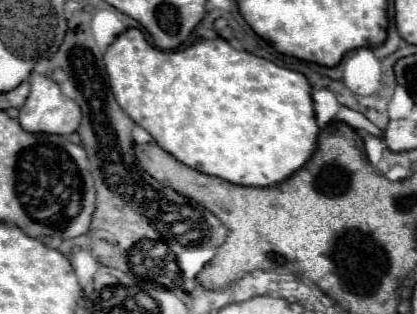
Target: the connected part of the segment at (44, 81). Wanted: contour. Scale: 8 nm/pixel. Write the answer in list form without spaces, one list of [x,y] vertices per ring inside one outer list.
[[[32,72],[30,84],[32,84],[30,96],[20,108],[20,118],[18,118],[20,126],[28,132],[48,132],[48,134],[62,134],[62,136],[76,132],[80,126],[80,106],[72,98],[64,96],[60,86],[48,76]]]

